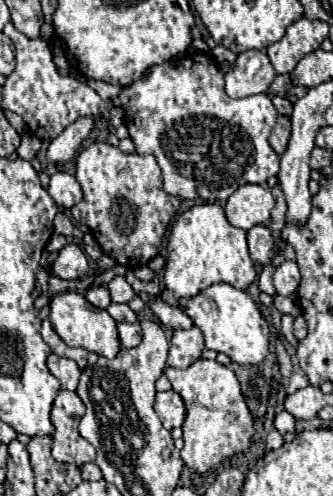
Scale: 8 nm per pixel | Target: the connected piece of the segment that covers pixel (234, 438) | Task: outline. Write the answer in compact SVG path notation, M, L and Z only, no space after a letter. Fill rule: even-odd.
M198 359L186 369L168 367L164 375L186 405L186 419L182 425L182 461L186 467L196 473L204 473L208 469L216 469L222 459L248 449L250 437L254 435L254 421L240 393L240 383L228 367L218 361Z

